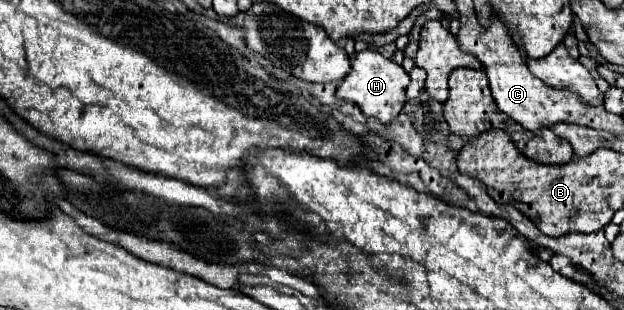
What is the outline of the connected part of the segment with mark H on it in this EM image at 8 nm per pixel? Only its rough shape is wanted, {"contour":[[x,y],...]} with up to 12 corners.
{"contour":[[377,50],[351,56],[337,98],[389,124],[409,74]]}

